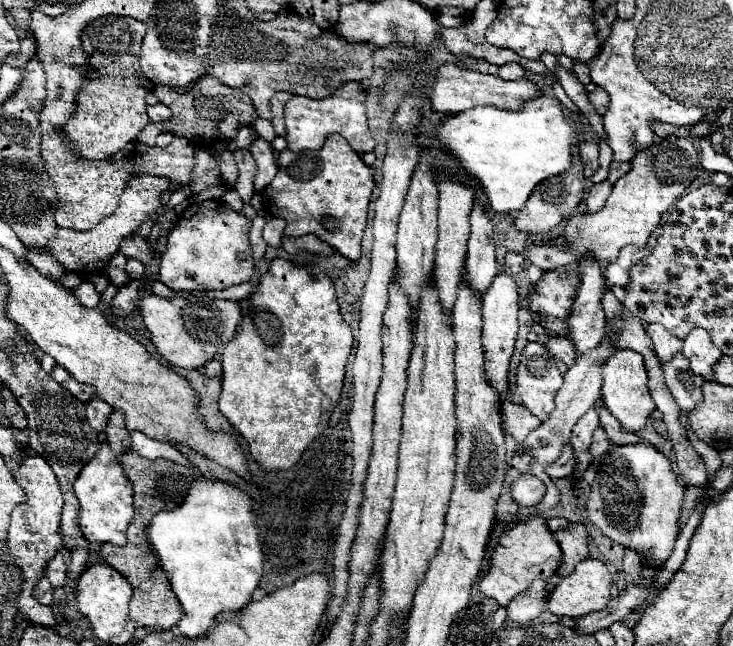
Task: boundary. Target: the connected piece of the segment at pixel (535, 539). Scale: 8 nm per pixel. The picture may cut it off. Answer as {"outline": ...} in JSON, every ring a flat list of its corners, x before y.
{"outline":[[535,516,525,522,517,522,499,536,499,542,491,554,489,572,479,582,479,590,481,594,495,598,501,606,507,606,517,594,525,592,525,588,529,588,531,580,537,576,545,576,545,580,549,580,549,584,555,586,553,568,557,568,559,560,561,548,557,540,553,540,553,534,547,528,545,518]]}

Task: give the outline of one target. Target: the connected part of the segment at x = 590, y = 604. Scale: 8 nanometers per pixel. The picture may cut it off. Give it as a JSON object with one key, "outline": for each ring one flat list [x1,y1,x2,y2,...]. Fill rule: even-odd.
{"outline":[[583,560,575,566,575,570,569,576,561,578,559,586,553,588,553,594,547,600,547,610,551,614,571,616,571,618,579,618,589,612,597,612,597,610,605,608,605,604,611,600,611,584,613,584,613,578,603,562]]}

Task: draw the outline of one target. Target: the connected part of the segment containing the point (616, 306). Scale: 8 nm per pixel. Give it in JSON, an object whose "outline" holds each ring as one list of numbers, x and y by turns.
{"outline":[[605,288,605,294,603,294,603,308,605,308,605,314,607,314,607,322,611,320,613,314,617,312,623,312,619,300,613,296,613,292,609,288]]}

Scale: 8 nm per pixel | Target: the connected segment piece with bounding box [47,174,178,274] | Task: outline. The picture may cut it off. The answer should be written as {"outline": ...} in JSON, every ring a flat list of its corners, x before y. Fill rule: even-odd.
{"outline":[[133,174,127,180,127,186,121,194,119,208,105,220,101,220,97,226,93,226,87,232,77,232,71,228,57,228,55,236,49,240,49,250,57,258,57,262,67,270,67,272,77,272,77,274,101,274,107,270,109,260,117,254,119,242,135,234,139,224,143,222,145,216,154,216,155,222,160,222,161,235,170,230,178,218,176,210,164,209,159,196,169,188,169,180,165,176,153,176,153,174]]}

